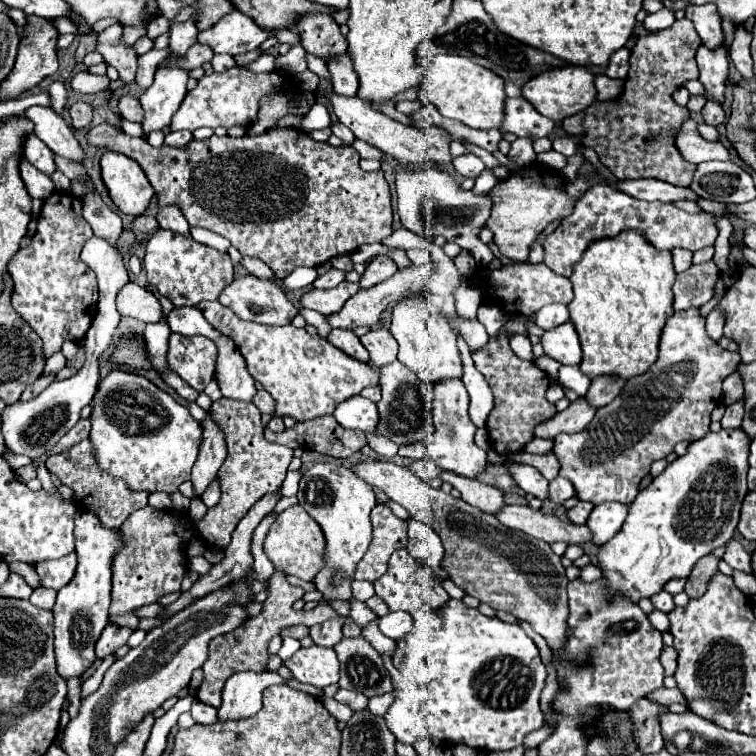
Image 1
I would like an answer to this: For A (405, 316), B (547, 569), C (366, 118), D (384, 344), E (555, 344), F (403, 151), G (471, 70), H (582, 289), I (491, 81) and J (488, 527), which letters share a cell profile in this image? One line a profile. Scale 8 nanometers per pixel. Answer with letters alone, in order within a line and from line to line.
A
B J
C F
D
E
G I
H

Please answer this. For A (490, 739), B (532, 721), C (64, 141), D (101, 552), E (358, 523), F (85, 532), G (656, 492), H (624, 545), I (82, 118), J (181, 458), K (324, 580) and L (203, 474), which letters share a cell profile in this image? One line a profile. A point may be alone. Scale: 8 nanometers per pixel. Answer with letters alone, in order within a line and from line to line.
A B
C
D F
E K
G H
I
J
L

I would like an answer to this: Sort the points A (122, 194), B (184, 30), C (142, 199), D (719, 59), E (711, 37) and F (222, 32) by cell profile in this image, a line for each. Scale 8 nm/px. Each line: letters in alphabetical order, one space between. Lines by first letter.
A C
B
D
E
F

